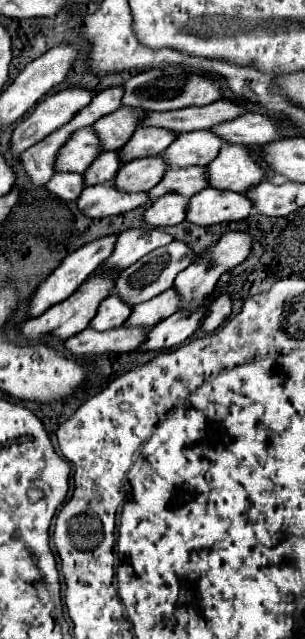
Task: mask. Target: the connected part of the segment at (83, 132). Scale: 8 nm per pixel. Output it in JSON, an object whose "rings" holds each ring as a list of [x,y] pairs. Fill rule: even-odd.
{"rings":[[[84,127],[72,135],[72,141],[66,143],[56,159],[56,171],[76,171],[84,173],[92,161],[102,153],[102,141],[92,127]]]}

